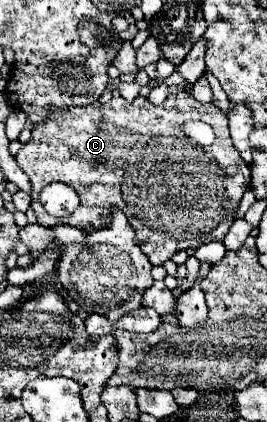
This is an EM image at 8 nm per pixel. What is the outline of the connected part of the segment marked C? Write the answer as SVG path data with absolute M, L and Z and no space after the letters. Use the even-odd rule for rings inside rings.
M114 90L112 94L112 100L106 104L96 102L84 108L56 112L48 122L36 124L32 130L32 140L22 144L20 152L16 154L18 166L28 174L32 182L30 196L32 208L38 216L38 224L54 228L62 222L86 232L100 230L108 226L108 204L116 204L128 216L128 222L136 232L136 242L154 266L164 264L180 250L198 248L214 240L224 240L230 224L236 220L238 202L250 184L250 166L244 164L242 156L238 156L236 148L232 146L226 114L214 104L200 104L188 90L168 96L160 106L150 104L150 100L144 96L136 96L132 102L128 102L118 90ZM194 118L208 122L214 128L216 140L212 146L200 148L190 144L182 136L180 126L186 120ZM61 178L78 192L82 200L74 214L66 220L48 216L38 202L40 190L51 181L63 182Z

